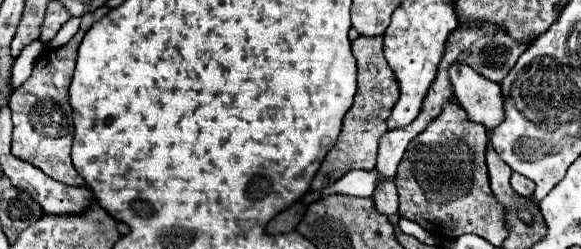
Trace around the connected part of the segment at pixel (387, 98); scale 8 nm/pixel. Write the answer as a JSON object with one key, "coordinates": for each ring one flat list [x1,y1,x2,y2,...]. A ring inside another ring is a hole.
{"coordinates":[[359,36,355,42,351,42,351,50,357,60,357,90,359,92,355,96,351,110,343,118,341,134,339,134,335,146,325,156,321,168,311,184,311,190,323,190,325,186,333,184,335,180,339,180,341,176,345,176,351,170,373,170,375,168,379,140,387,132,385,120,389,118,393,106,399,100,397,80,383,56,383,36,377,36,377,38]]}

